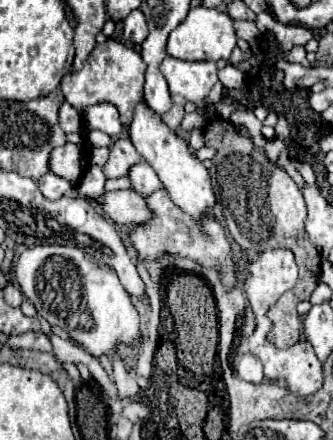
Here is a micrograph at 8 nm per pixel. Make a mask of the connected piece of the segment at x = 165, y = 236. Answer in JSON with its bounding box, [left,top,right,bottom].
[130,190,238,288]

